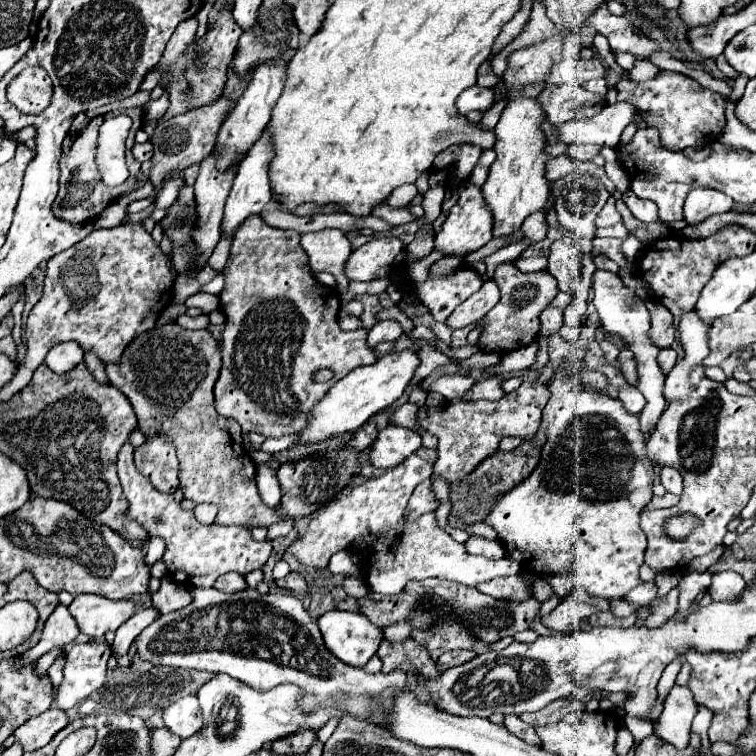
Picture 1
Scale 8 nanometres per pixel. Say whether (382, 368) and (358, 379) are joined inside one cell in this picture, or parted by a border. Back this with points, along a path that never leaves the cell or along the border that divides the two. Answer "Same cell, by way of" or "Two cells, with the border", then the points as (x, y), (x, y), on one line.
Same cell, by way of (374, 374)

